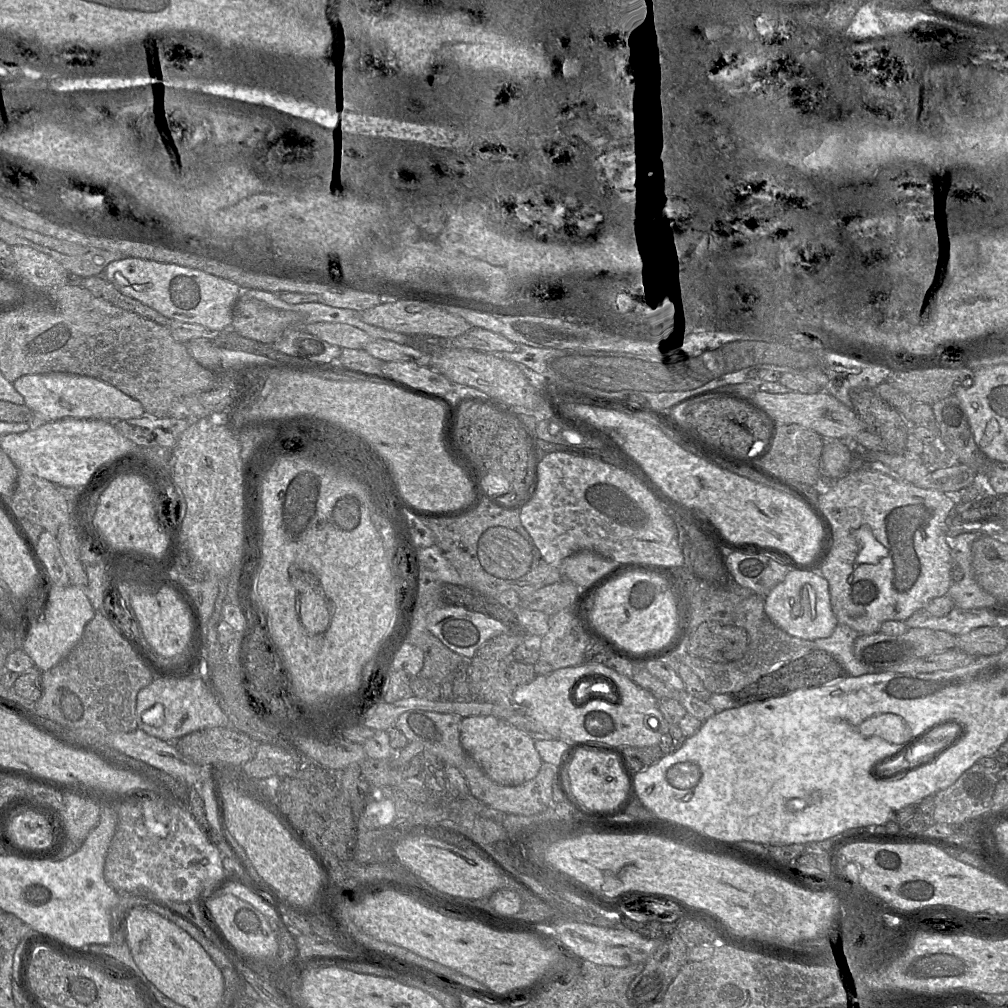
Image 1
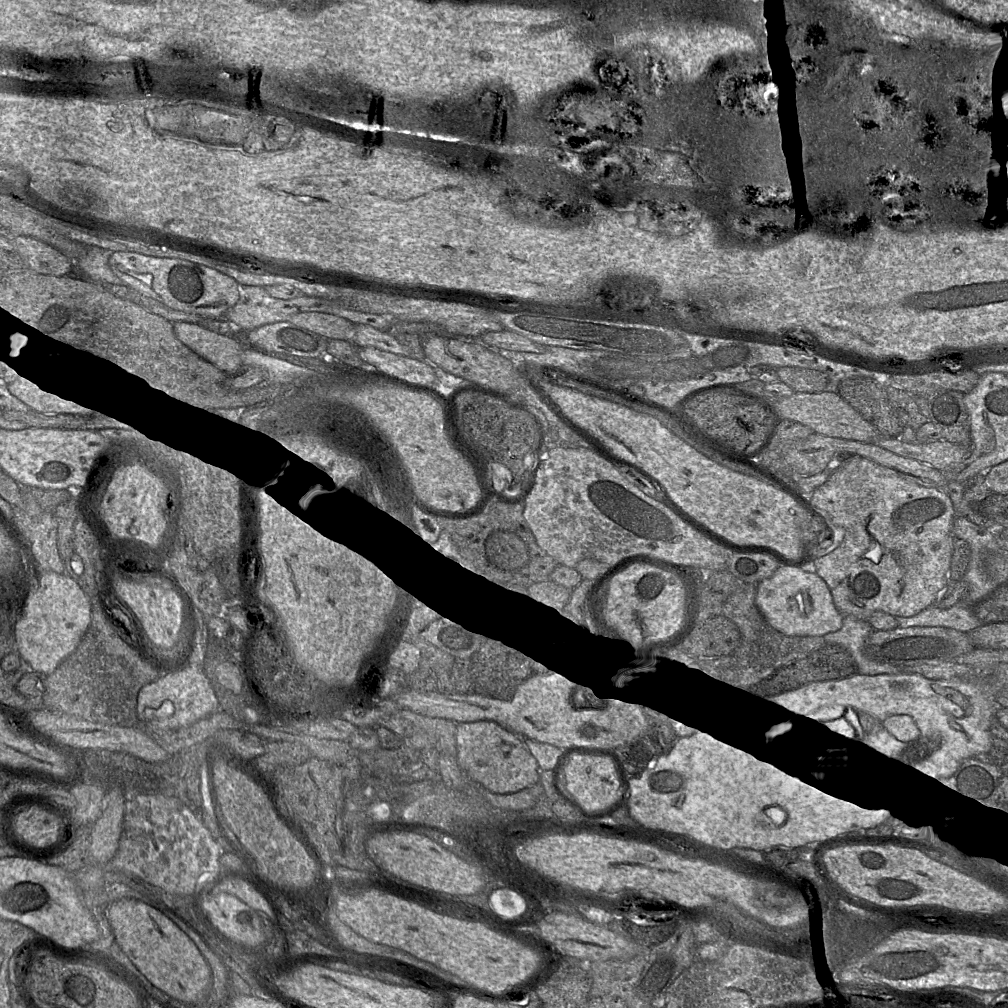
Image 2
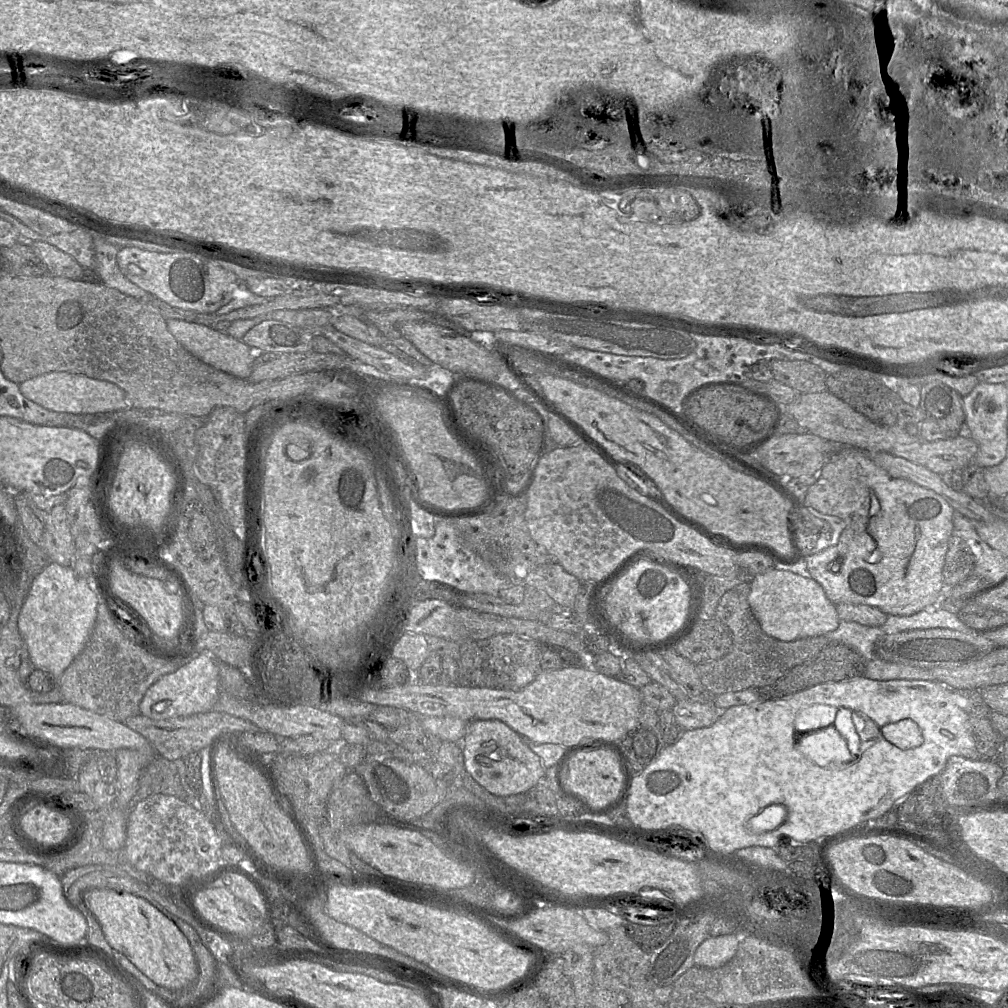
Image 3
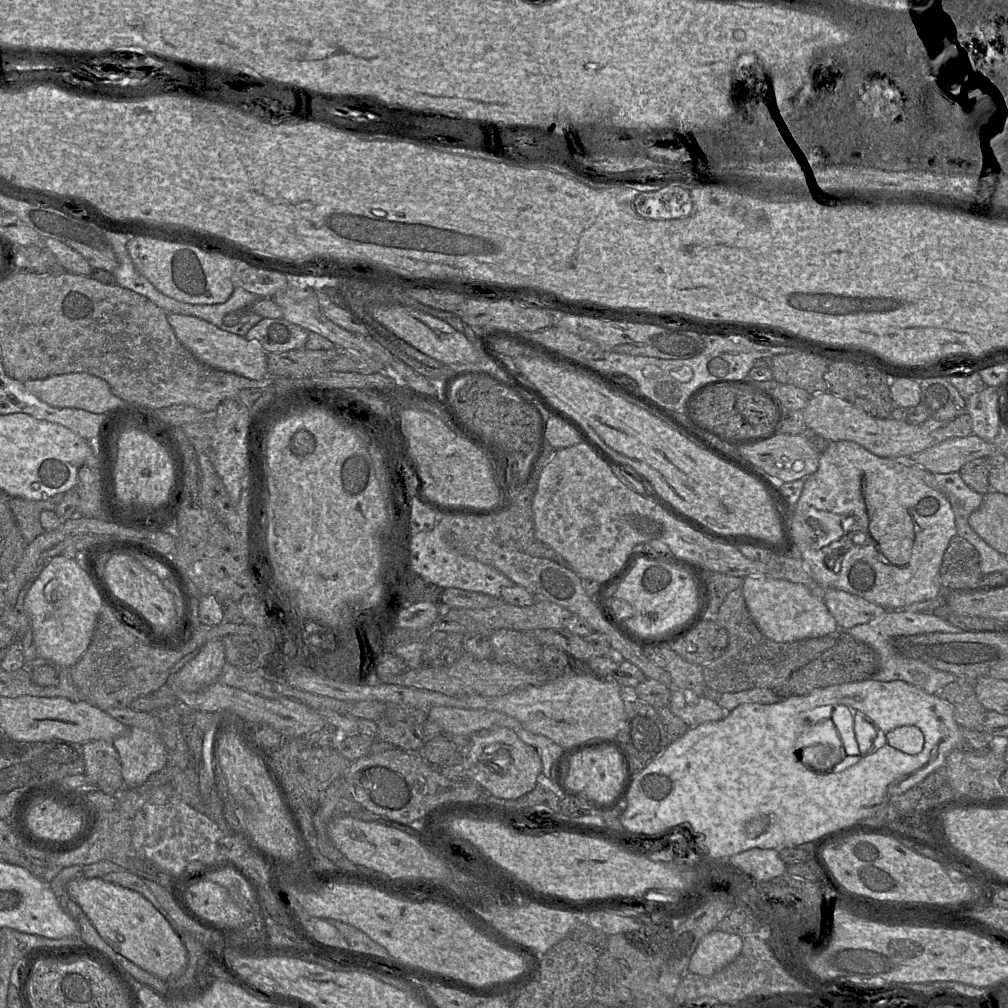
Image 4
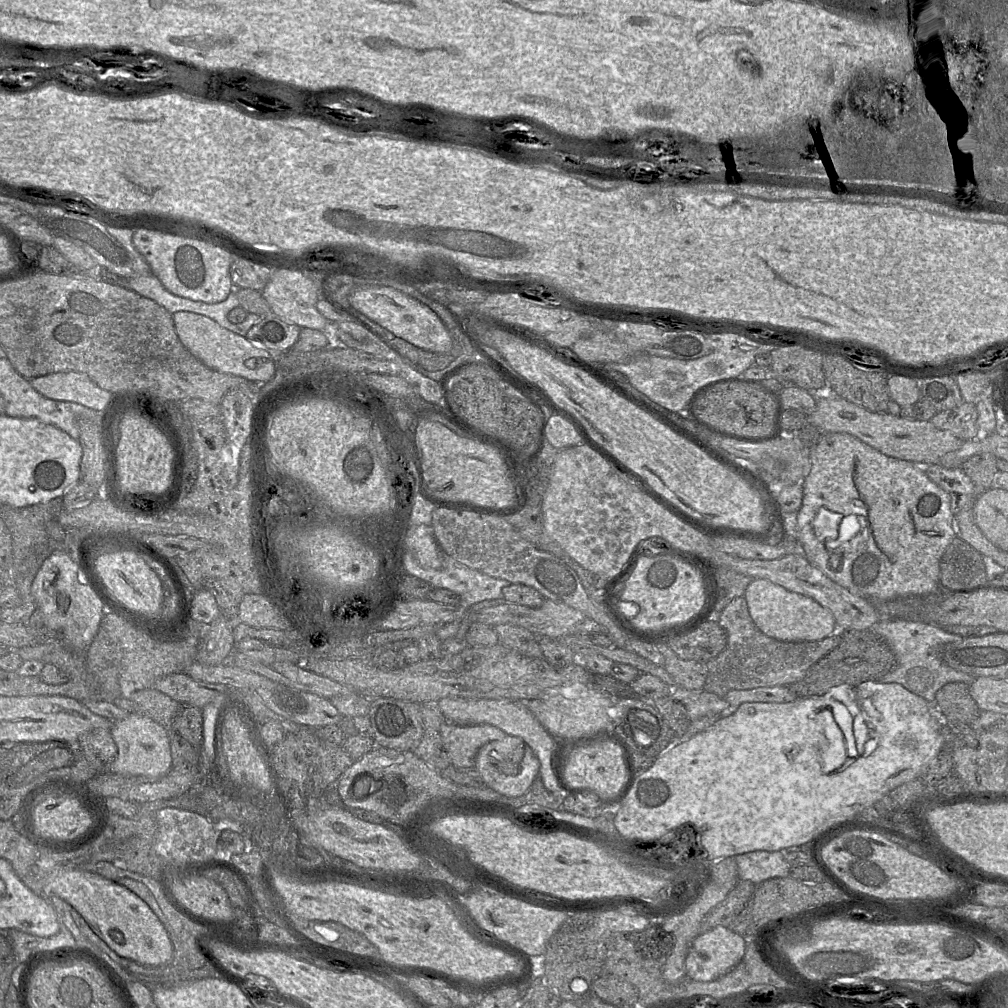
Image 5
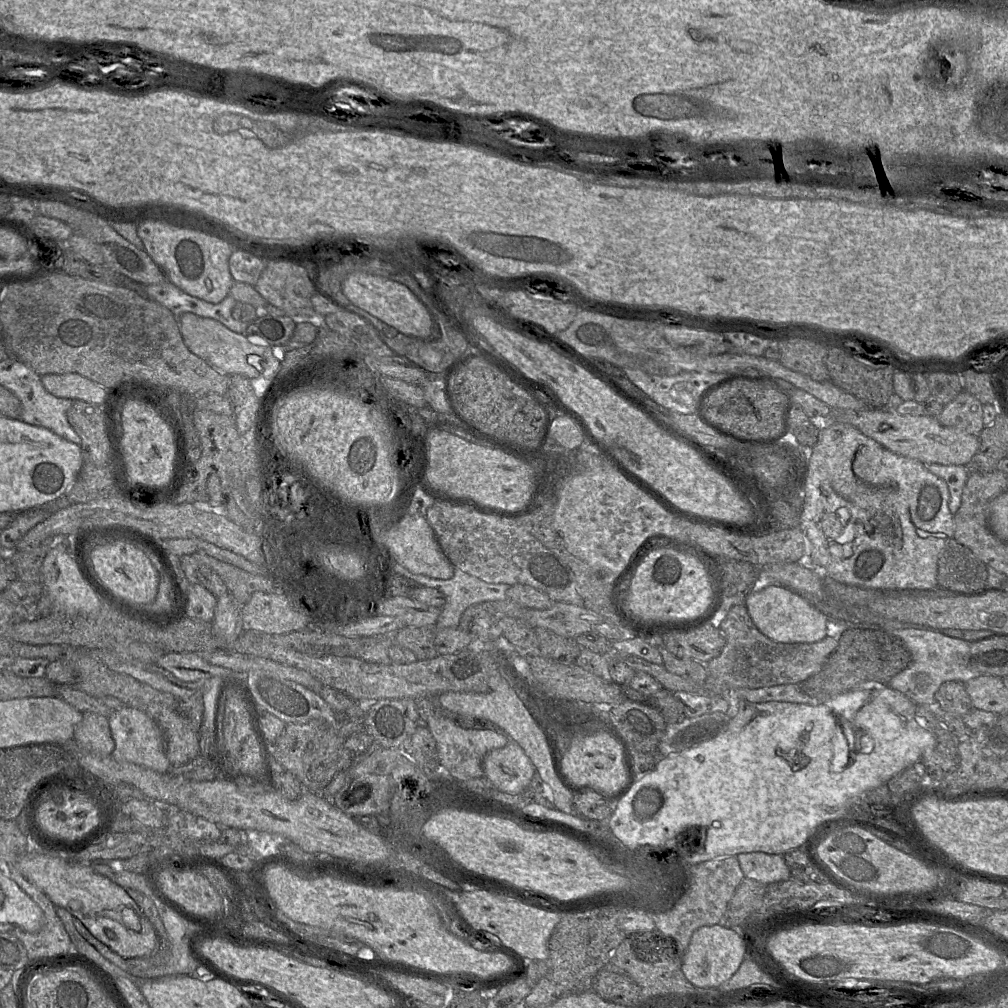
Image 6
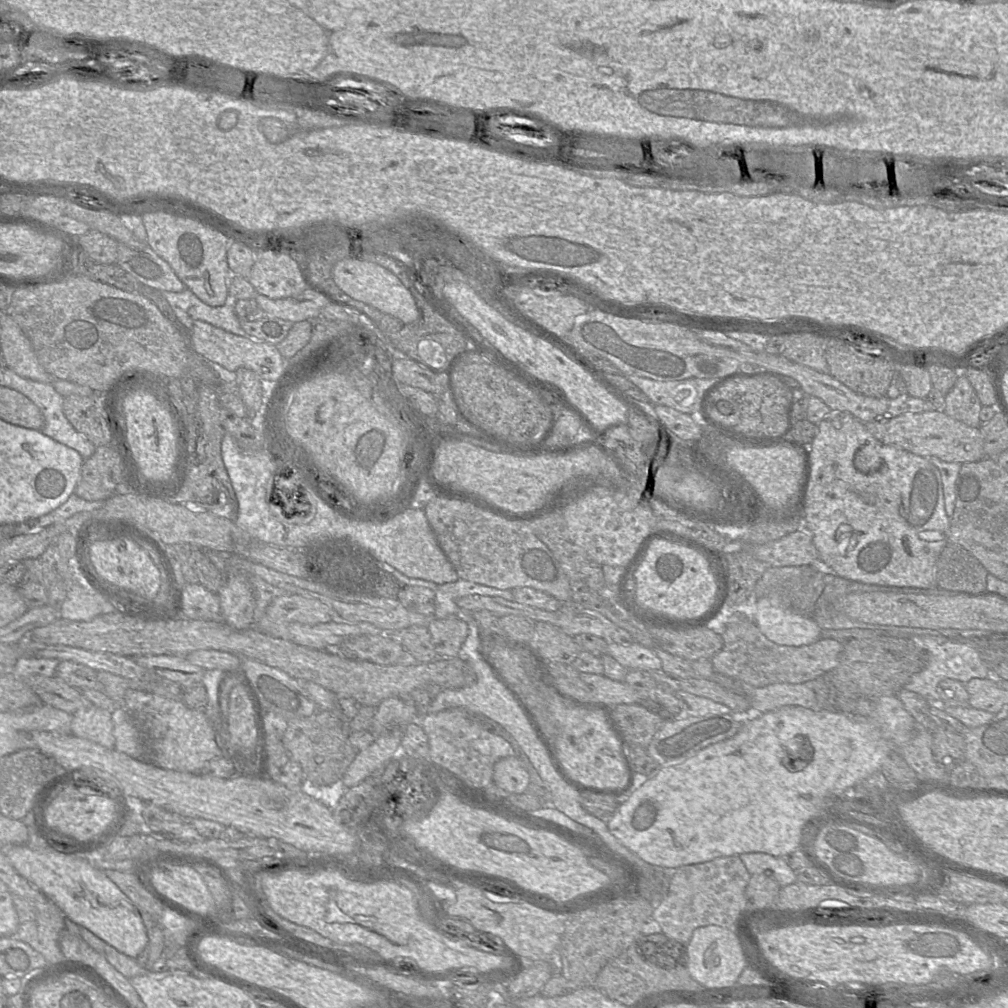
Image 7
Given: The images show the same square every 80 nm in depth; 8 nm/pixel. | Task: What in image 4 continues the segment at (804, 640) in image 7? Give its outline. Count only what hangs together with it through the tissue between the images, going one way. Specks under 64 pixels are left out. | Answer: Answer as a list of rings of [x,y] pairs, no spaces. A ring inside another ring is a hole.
[[[747,576],[742,582],[747,611],[759,631],[768,639],[794,642],[833,634],[837,623],[826,605],[802,584],[766,576]]]

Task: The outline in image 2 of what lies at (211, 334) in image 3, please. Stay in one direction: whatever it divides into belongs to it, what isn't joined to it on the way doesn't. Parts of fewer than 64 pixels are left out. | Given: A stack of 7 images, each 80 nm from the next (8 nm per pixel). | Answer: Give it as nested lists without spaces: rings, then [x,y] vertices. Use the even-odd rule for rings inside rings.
[[[173,322],[173,330],[186,347],[227,375],[234,375],[241,369],[242,345],[236,337],[222,335],[187,322]]]

